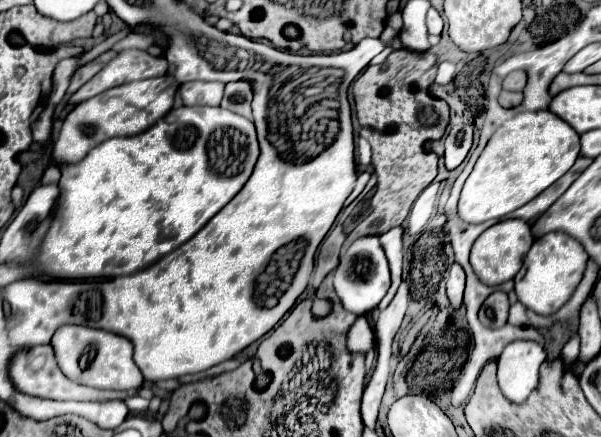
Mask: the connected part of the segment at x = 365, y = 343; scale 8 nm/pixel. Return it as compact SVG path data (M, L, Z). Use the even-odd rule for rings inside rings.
M359 316L347 334L347 346L351 352L367 352L373 346L373 330L365 316Z

